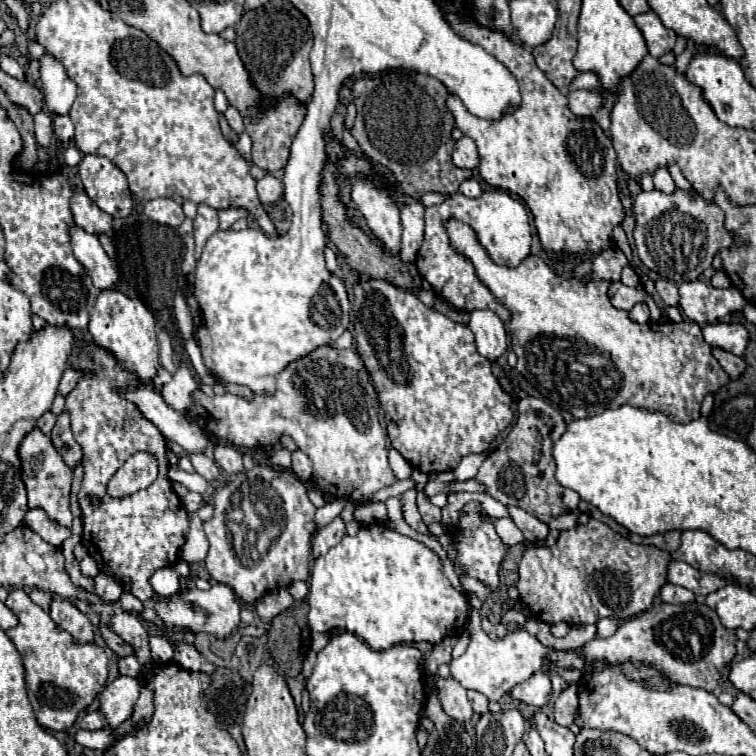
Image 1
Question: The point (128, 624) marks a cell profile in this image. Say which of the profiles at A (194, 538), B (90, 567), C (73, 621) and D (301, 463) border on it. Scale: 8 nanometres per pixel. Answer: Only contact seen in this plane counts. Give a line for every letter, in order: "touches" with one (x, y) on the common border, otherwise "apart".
A: apart
B: apart
C: apart
D: apart

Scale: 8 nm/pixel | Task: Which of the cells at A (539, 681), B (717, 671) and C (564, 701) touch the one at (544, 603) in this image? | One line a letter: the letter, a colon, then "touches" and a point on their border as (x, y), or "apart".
A: apart
B: touches (639, 613)
C: apart

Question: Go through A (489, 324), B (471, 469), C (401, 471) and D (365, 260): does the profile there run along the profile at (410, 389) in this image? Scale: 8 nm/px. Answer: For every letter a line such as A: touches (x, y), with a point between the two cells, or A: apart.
A: touches (476, 345)
B: touches (467, 455)
C: touches (402, 456)
D: touches (388, 282)

